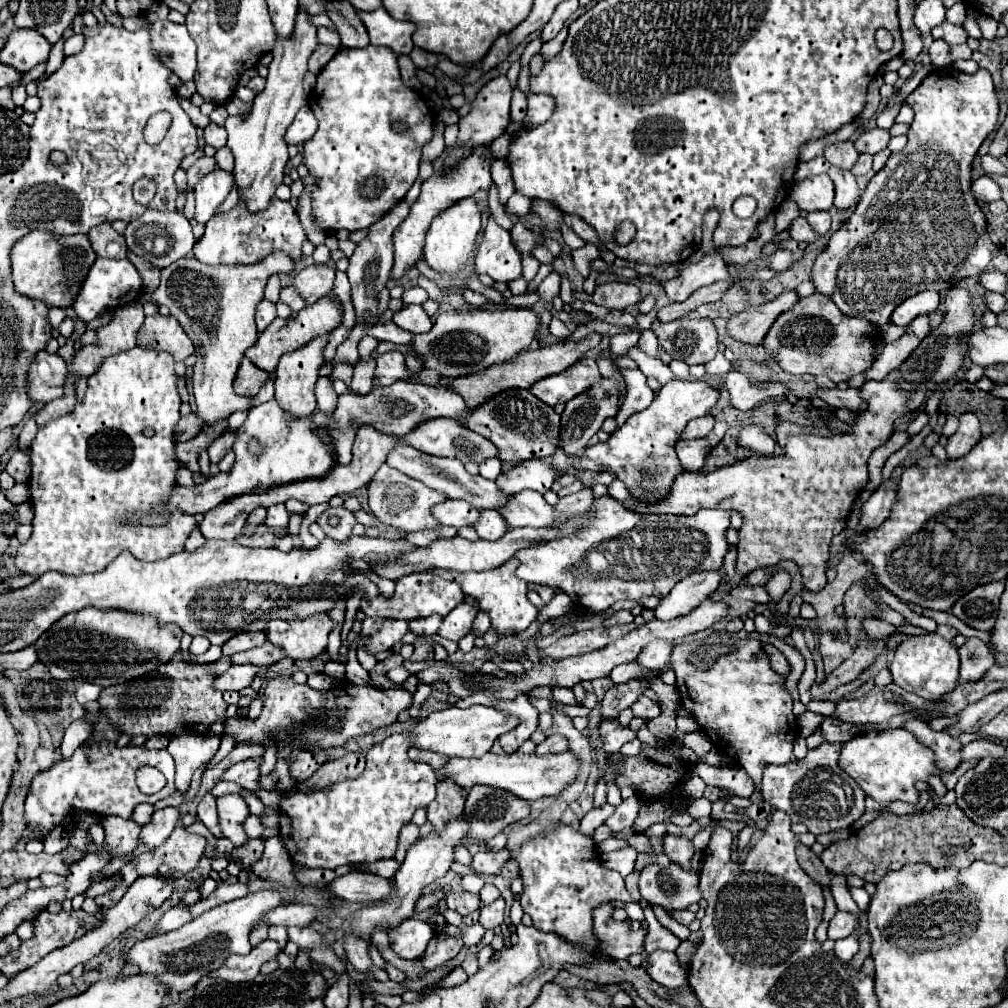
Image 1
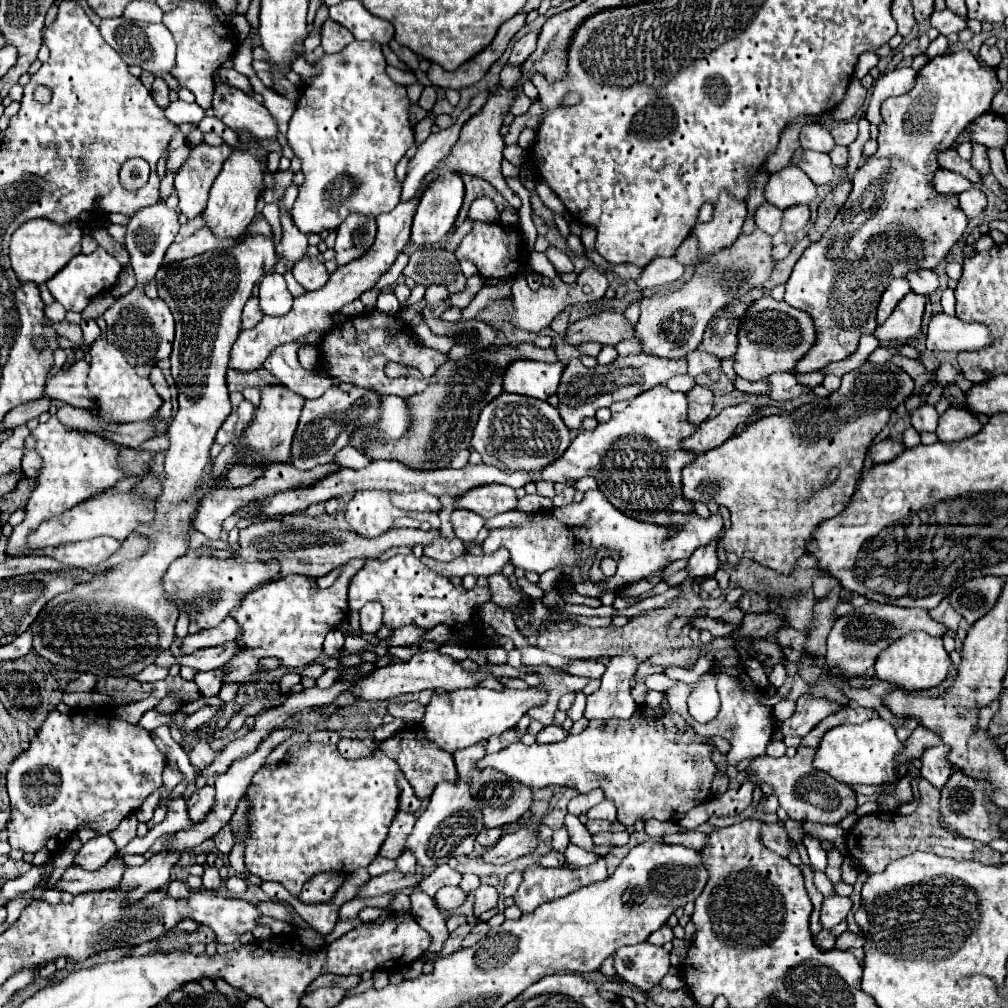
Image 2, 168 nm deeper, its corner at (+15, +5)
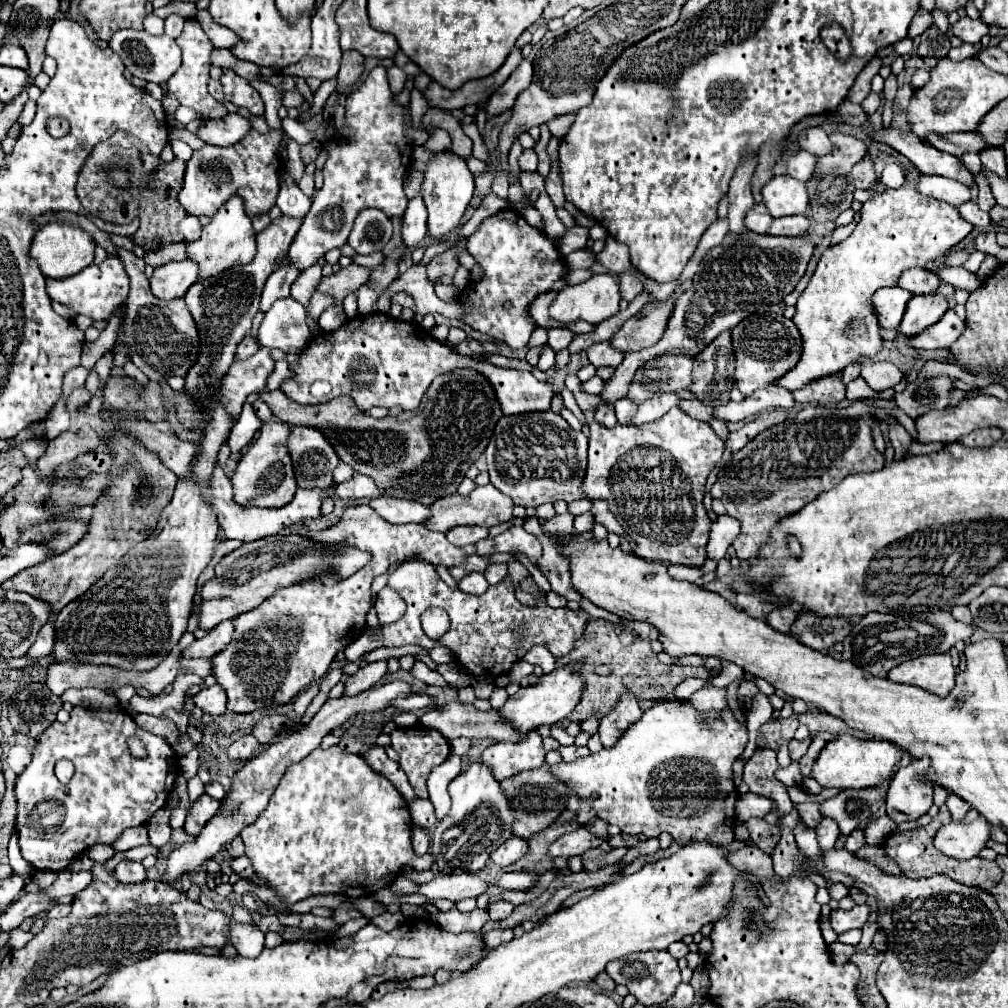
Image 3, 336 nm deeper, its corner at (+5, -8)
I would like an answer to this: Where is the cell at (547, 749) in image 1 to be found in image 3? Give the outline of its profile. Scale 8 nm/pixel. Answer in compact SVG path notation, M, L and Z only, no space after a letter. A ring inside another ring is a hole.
M574 744L572 746L560 746L558 752L560 752L562 760L566 760L566 762L572 762L574 758L580 758L580 756L590 754L590 750L586 746L574 746Z

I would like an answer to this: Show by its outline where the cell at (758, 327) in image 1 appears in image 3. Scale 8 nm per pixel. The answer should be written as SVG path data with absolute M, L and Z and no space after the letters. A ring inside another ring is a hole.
M726 330L710 346L706 346L706 350L698 354L698 358L694 358L694 386L690 390L696 392L698 400L702 400L704 404L722 406L730 402L730 390L734 386L734 368L736 368L736 358L732 348L732 336L730 330Z

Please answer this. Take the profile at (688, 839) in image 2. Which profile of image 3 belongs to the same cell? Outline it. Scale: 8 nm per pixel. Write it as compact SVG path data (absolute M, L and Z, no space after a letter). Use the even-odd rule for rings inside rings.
M754 844L738 850L738 852L730 852L728 862L742 870L742 872L750 872L752 876L758 878L778 878L772 870L772 858L768 854L762 854Z

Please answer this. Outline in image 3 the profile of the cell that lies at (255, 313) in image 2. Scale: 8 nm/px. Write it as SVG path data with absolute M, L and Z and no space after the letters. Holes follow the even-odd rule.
M248 334L248 336L240 342L240 346L238 346L238 358L248 358L248 356L256 354L258 350L260 350L258 340L256 340L252 334Z

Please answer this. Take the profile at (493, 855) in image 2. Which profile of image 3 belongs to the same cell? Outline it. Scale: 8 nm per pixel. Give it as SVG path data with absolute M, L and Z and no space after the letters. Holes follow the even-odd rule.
M578 828L576 832L564 834L558 840L554 840L550 844L550 848L548 848L548 856L550 858L558 858L558 856L564 856L564 858L578 856L578 854L584 854L586 850L590 850L590 848L600 846L604 840L606 838L598 838L598 836L590 834L584 828Z

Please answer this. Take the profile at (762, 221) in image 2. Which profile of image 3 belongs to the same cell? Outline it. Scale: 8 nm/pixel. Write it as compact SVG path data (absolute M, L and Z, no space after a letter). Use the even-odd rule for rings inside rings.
M754 204L750 214L746 214L746 228L754 230L756 234L768 234L768 228L772 222L774 222L774 218L770 216L770 212L764 204Z

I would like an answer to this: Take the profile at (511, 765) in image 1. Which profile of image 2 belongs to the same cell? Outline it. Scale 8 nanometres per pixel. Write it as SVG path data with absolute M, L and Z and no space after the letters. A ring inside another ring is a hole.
M664 699L656 709L638 705L628 721L590 721L580 735L568 735L560 743L512 743L480 759L478 767L494 767L532 789L550 785L572 787L578 793L602 789L604 797L614 801L618 821L630 827L636 821L648 819L678 823L692 807L708 801L716 775L712 751L714 745L704 743L704 737L700 737L680 713L672 711Z

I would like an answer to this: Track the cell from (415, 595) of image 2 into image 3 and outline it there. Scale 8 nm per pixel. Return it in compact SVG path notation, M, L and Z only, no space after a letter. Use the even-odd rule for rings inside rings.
M406 560L402 562L394 572L388 576L388 586L396 590L402 600L406 602L406 614L390 624L382 626L380 636L376 640L370 640L366 634L362 634L358 640L354 640L346 650L346 660L354 662L362 654L380 648L380 646L408 646L416 644L426 650L432 650L434 646L446 646L454 652L456 660L472 672L478 678L496 678L500 674L510 672L512 664L522 660L522 656L536 644L544 644L554 656L564 656L572 650L574 642L580 638L584 632L584 626L588 622L588 614L584 610L572 612L570 608L550 608L546 604L546 596L540 594L532 578L526 578L522 582L522 590L530 592L536 598L536 606L526 606L522 604L508 578L504 578L500 584L490 586L482 596L472 596L462 590L452 590L442 582L434 566L430 566L424 560ZM428 608L442 608L450 616L450 630L440 636L438 640L432 640L424 634L420 626L420 616Z

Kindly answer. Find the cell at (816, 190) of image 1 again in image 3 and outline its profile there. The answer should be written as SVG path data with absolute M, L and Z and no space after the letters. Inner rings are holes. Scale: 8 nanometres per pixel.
M774 176L762 188L762 198L768 212L774 218L806 214L810 206L810 194L808 194L806 184L790 176Z

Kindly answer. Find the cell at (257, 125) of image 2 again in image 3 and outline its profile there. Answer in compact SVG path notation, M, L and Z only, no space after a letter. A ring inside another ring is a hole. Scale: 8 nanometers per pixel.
M226 114L222 120L204 120L198 136L212 146L230 146L240 142L252 130L250 120L240 114Z

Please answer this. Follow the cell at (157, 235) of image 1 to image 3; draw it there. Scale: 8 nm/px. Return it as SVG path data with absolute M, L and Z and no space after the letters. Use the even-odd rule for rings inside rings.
M186 216L186 218L180 222L178 228L180 228L180 234L184 236L184 242L196 240L196 238L200 236L200 230L202 230L202 226L200 226L200 222L198 222L196 216Z

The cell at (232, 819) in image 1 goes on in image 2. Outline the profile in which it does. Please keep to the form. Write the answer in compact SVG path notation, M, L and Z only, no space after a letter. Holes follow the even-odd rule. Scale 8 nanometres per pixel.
M204 785L202 789L196 789L192 797L186 801L188 817L192 817L194 823L202 821L210 813L212 805L214 805L214 789L212 785Z

